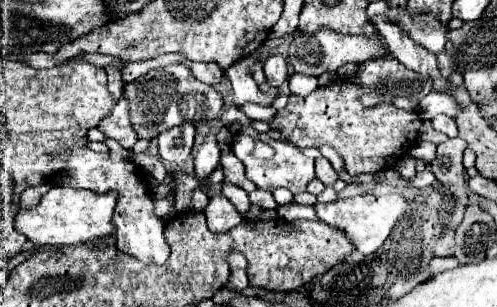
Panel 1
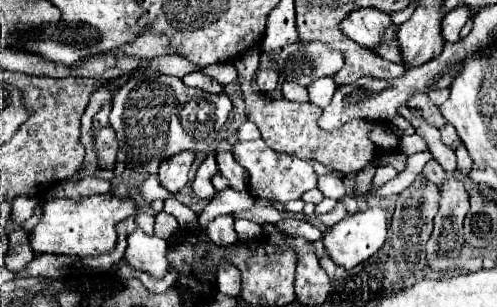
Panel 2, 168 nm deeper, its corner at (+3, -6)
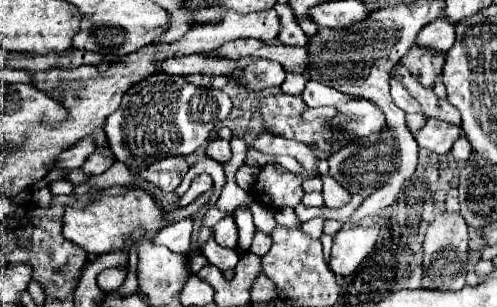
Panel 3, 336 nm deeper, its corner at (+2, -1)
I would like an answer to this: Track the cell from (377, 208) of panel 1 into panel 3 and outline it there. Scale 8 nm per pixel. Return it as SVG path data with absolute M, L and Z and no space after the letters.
M344 225L332 245L332 255L328 261L328 267L334 275L352 275L356 267L362 263L362 259L374 249L378 241L378 227L366 229L366 227L350 227Z

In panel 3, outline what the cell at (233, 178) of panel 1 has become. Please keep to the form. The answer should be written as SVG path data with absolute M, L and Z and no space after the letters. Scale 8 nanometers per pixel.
M212 139L206 147L206 155L218 163L226 163L232 153L230 153L230 143L224 141L224 139Z

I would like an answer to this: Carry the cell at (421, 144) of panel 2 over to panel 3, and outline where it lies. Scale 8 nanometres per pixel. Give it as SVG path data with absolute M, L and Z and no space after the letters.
M428 119L428 123L414 138L420 147L426 147L434 153L448 153L458 137L460 137L460 129L456 125L438 119Z

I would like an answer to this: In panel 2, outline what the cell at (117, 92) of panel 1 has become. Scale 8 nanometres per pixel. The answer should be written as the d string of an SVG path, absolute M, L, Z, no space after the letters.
M107 102L107 104L103 104L103 108L95 114L95 118L93 118L93 132L97 130L97 126L105 126L107 124L107 120L109 120L109 114L111 114L111 102Z

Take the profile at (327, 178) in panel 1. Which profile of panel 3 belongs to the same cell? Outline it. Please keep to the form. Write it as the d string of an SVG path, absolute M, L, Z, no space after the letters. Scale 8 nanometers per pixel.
M322 175L322 183L324 183L324 205L330 209L342 207L350 201L350 193L346 189L342 189L342 185L338 185L330 175Z

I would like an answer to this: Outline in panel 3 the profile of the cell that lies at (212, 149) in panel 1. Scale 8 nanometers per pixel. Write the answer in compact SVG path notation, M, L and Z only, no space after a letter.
M202 173L202 175L194 177L194 181L192 181L190 187L188 187L188 191L186 191L182 197L178 197L176 205L178 205L178 207L186 207L186 205L190 205L200 193L212 189L212 185L214 185L214 181L212 181L212 177L210 177L208 173Z

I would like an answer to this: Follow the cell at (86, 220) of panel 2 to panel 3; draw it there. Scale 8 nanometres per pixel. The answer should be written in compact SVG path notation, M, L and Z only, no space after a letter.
M136 189L128 191L126 195L110 197L110 195L100 195L98 201L92 201L86 209L72 209L68 207L64 213L64 237L80 245L88 255L104 255L110 251L124 251L126 239L136 231L136 229L146 229L146 231L158 231L164 227L164 211L158 207L158 203L152 199L150 193Z

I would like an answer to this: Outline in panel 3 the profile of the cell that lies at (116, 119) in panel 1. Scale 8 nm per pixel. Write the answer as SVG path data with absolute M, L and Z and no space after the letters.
M94 151L94 153L82 163L80 169L82 169L86 175L102 175L106 169L110 169L112 163L114 163L112 157L106 157L104 153Z

